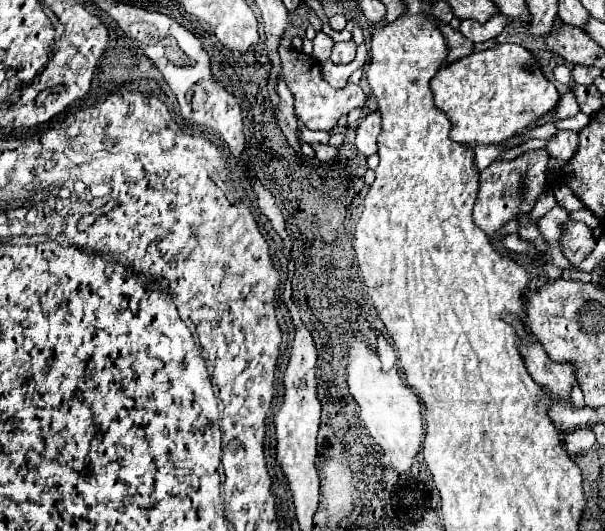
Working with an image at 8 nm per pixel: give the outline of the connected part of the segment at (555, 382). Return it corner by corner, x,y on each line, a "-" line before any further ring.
537,341
521,343
517,349
519,349
521,357
525,359
527,371
535,379
537,385
541,385
545,391
549,391
557,397
569,399
571,387
577,381
573,363
555,363
555,361
551,361

